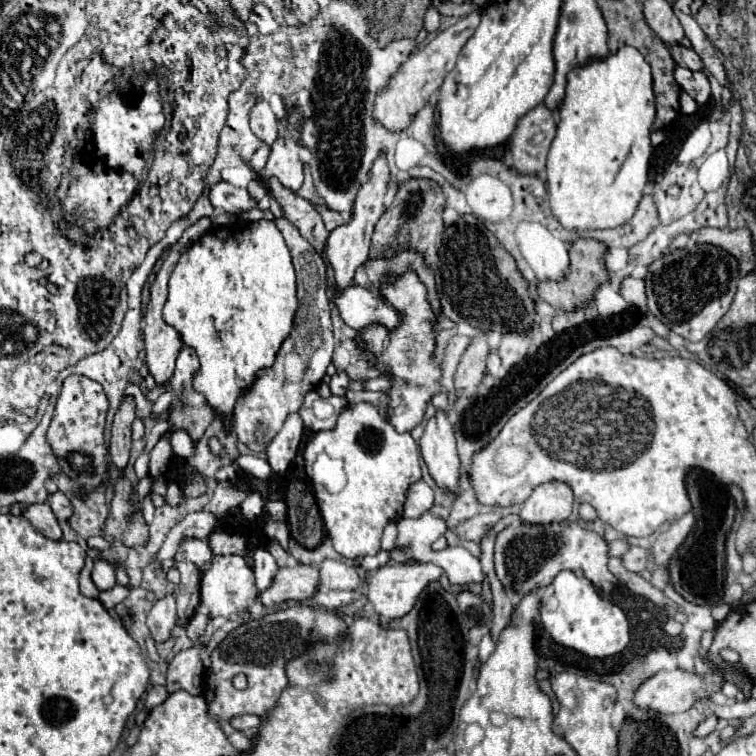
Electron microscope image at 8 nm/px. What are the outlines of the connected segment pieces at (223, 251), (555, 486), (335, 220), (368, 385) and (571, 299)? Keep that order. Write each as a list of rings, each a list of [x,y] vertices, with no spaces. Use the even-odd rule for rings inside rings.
[[[258,220],[220,226],[220,230],[204,234],[180,256],[168,282],[164,320],[180,332],[182,342],[194,348],[200,358],[200,372],[194,376],[194,388],[204,394],[210,406],[222,416],[232,416],[236,398],[250,388],[256,370],[272,366],[278,346],[286,334],[290,334],[296,308],[294,266],[282,232],[274,222]]]
[[[544,482],[534,488],[528,500],[522,504],[520,518],[530,524],[546,524],[554,520],[566,520],[572,512],[574,492],[566,482]]]
[[[322,208],[322,210],[320,210],[320,216],[322,216],[324,226],[326,226],[326,230],[328,230],[328,232],[332,232],[336,226],[340,226],[340,224],[344,222],[344,218],[342,218],[338,212],[328,210],[328,208]]]
[[[378,376],[378,378],[374,378],[374,380],[366,380],[364,382],[364,390],[388,390],[390,388],[390,378],[384,378],[384,376]]]
[[[584,238],[574,240],[568,248],[570,268],[566,276],[560,282],[542,280],[538,284],[538,296],[546,300],[550,306],[554,306],[556,310],[574,310],[576,306],[584,306],[592,298],[594,288],[602,282],[608,282],[608,272],[604,266],[604,252],[606,252],[606,246],[598,240],[584,240]]]

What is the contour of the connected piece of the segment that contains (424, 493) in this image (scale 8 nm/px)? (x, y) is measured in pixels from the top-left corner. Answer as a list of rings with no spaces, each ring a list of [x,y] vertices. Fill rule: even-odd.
[[[418,480],[408,488],[408,498],[406,498],[402,516],[404,518],[418,518],[418,514],[430,510],[432,502],[434,502],[432,488],[424,480]]]

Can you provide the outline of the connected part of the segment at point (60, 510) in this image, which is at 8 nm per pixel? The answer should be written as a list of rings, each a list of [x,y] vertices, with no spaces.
[[[54,492],[54,494],[50,494],[48,504],[50,504],[50,508],[52,508],[52,512],[54,512],[54,516],[56,516],[58,520],[68,520],[68,518],[72,516],[70,500],[68,500],[62,492]]]

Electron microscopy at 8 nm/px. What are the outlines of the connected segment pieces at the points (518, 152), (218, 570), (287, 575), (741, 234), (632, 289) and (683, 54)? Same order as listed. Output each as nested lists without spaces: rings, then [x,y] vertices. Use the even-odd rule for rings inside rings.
[[[538,104],[526,112],[512,132],[510,150],[514,170],[520,174],[538,174],[546,166],[546,154],[556,136],[556,110]]]
[[[214,556],[212,566],[202,574],[202,604],[210,610],[210,616],[234,616],[248,608],[250,602],[256,600],[256,586],[254,586],[254,572],[242,556]]]
[[[282,566],[278,568],[270,588],[258,592],[258,600],[264,606],[276,606],[288,600],[308,600],[316,592],[318,568],[316,566]]]
[[[700,228],[698,232],[700,244],[720,246],[730,252],[738,260],[738,268],[742,276],[754,268],[754,250],[750,230],[718,230],[718,228]]]
[[[624,278],[622,284],[620,284],[620,296],[628,302],[628,304],[634,304],[638,306],[644,314],[648,312],[646,310],[646,294],[644,294],[644,280],[640,278]]]
[[[672,44],[672,46],[668,46],[668,50],[678,66],[684,66],[690,70],[702,70],[702,60],[698,58],[698,54],[692,48],[686,48],[682,44]]]

